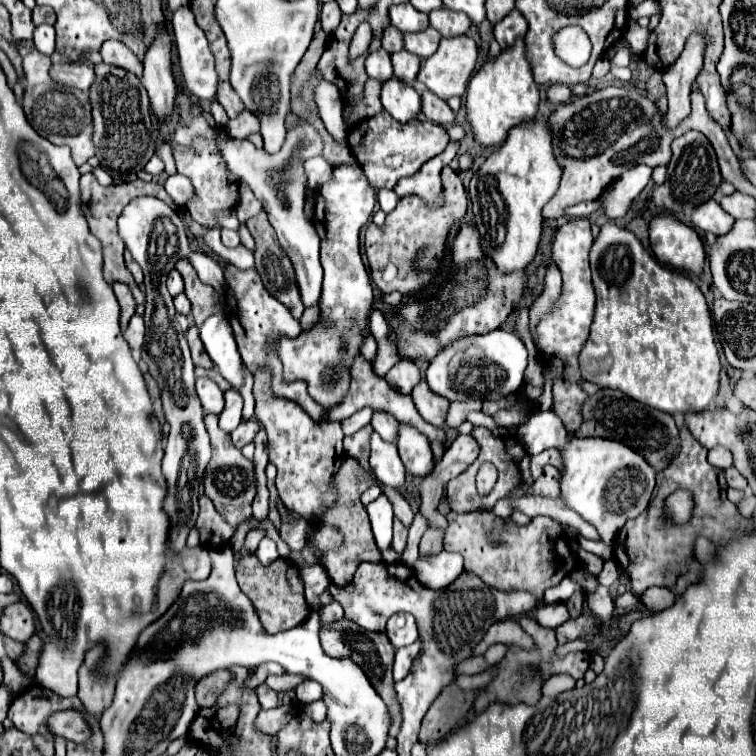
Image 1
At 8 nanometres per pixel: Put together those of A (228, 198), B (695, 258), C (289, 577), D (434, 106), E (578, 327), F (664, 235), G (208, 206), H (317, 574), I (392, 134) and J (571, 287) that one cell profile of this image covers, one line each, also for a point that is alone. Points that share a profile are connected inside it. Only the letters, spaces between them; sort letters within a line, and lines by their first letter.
A G
B F
C
D
E J
H
I

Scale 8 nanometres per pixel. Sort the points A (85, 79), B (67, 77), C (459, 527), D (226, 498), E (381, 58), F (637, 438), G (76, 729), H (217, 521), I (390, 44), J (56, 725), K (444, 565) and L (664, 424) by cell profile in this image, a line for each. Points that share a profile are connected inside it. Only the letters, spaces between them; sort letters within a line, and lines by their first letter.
A B
C
D
E
F L
G J
H
I
K

